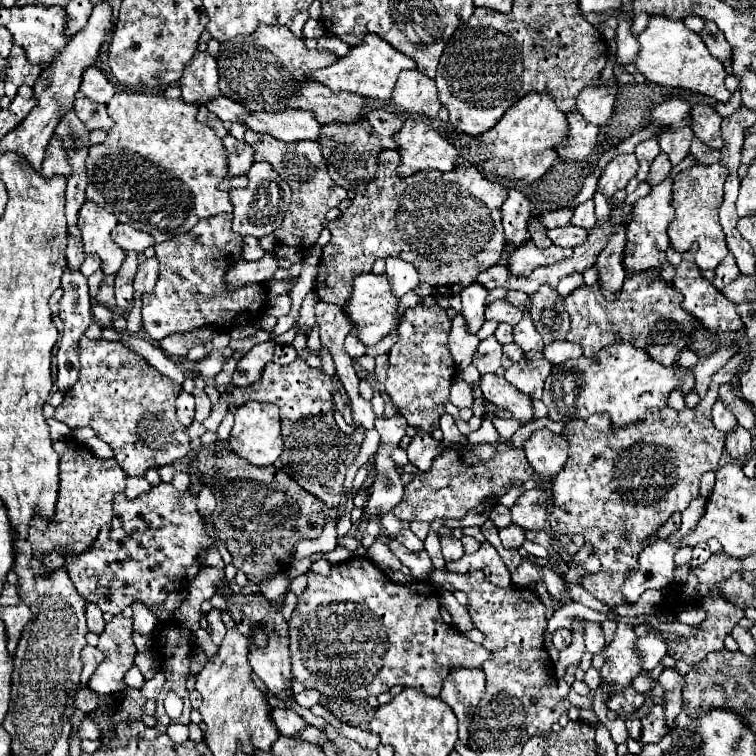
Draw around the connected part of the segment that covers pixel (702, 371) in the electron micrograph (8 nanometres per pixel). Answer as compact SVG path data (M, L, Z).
M723 346L719 348L715 354L707 356L707 358L699 358L699 362L695 364L695 368L691 368L691 374L695 378L695 390L699 392L699 396L703 398L707 388L709 388L709 382L711 382L711 376L735 354L735 350L731 346Z

